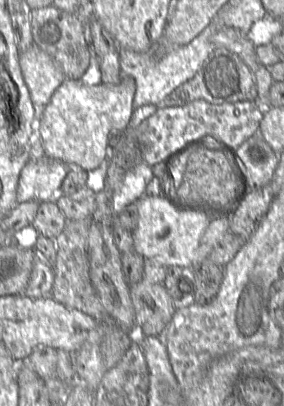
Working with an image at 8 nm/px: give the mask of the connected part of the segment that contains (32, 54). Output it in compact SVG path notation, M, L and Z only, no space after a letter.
M35 43L27 50L20 51L19 65L31 97L31 101L38 114L41 114L46 104L49 103L54 92L66 79L60 66Z

